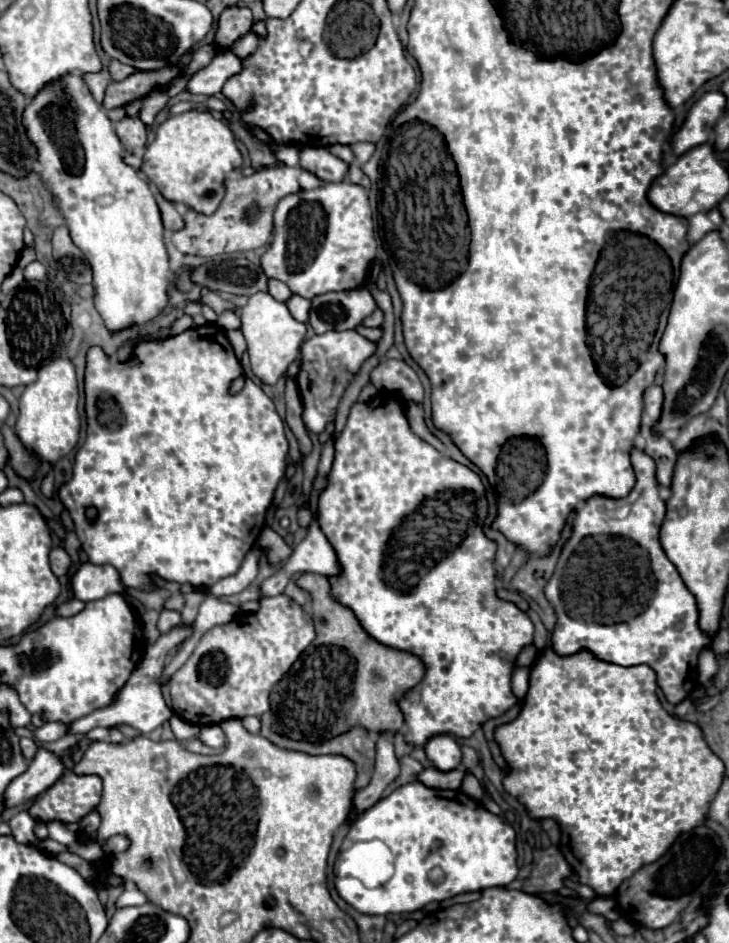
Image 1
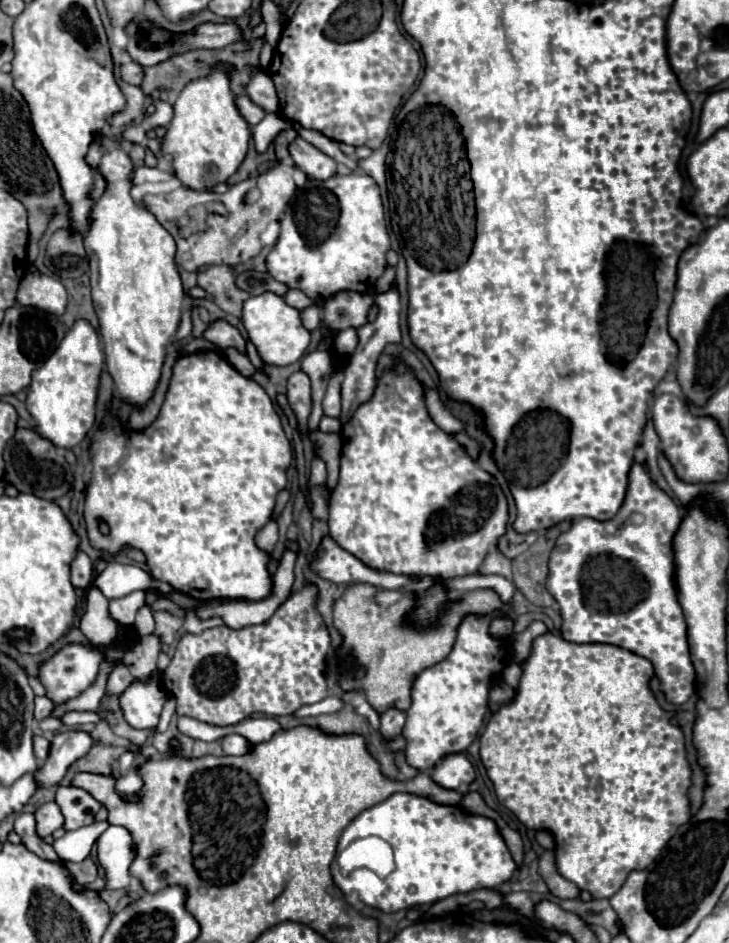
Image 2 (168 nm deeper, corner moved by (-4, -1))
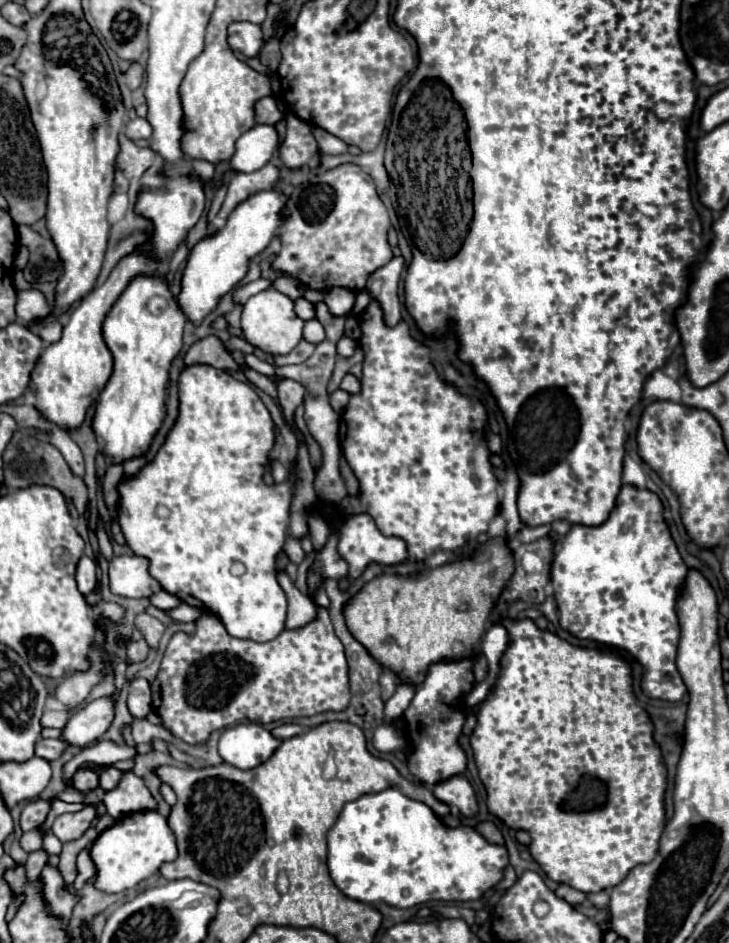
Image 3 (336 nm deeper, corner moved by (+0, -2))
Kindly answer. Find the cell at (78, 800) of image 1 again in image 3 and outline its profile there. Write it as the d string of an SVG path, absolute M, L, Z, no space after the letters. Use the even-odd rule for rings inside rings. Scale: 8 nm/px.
M85 807L85 809L79 811L79 813L59 815L59 817L55 819L55 823L51 825L51 833L53 833L61 843L79 839L79 837L83 835L83 831L91 825L93 817L95 817L95 809L93 809L93 807Z

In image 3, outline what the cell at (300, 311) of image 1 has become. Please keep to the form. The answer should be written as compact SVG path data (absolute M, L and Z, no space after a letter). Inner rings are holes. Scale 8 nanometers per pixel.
M317 319L307 321L307 323L305 323L305 327L303 327L303 339L305 339L305 341L309 341L309 343L313 343L313 345L321 343L321 341L325 339L323 325L321 325Z

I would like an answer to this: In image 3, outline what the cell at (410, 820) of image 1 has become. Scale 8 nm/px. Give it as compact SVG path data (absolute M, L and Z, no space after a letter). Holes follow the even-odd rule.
M385 789L379 793L363 795L347 803L327 833L327 865L333 883L351 899L363 903L385 901L393 907L413 907L427 901L475 901L497 885L507 865L507 849L503 845L487 843L481 833L469 827L447 829L435 813L419 801L413 801L397 789Z

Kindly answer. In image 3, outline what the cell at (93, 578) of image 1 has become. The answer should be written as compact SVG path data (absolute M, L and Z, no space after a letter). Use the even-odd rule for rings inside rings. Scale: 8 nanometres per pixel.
M139 555L113 557L109 563L109 585L115 595L123 597L151 597L161 591L159 581L155 581L149 571L149 559Z

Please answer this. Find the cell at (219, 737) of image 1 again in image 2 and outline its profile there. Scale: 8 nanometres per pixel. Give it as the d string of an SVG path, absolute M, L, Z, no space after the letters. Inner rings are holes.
M229 734L225 738L221 738L221 748L225 754L233 754L233 756L241 756L249 750L249 740L239 736L239 734Z

